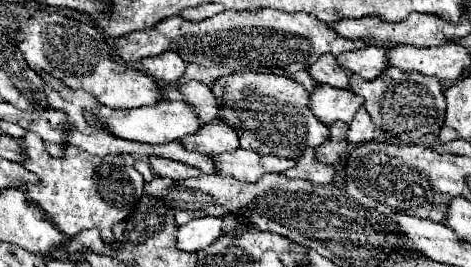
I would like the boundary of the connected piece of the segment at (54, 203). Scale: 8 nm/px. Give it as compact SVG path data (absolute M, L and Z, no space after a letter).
M33 132L19 138L19 144L25 150L23 166L39 176L39 184L27 184L31 200L65 236L73 236L85 228L97 228L103 242L109 244L113 240L111 226L125 220L141 200L145 184L143 176L133 166L127 172L123 156L91 156L71 144L63 146L61 158L53 158L45 152L43 140Z

